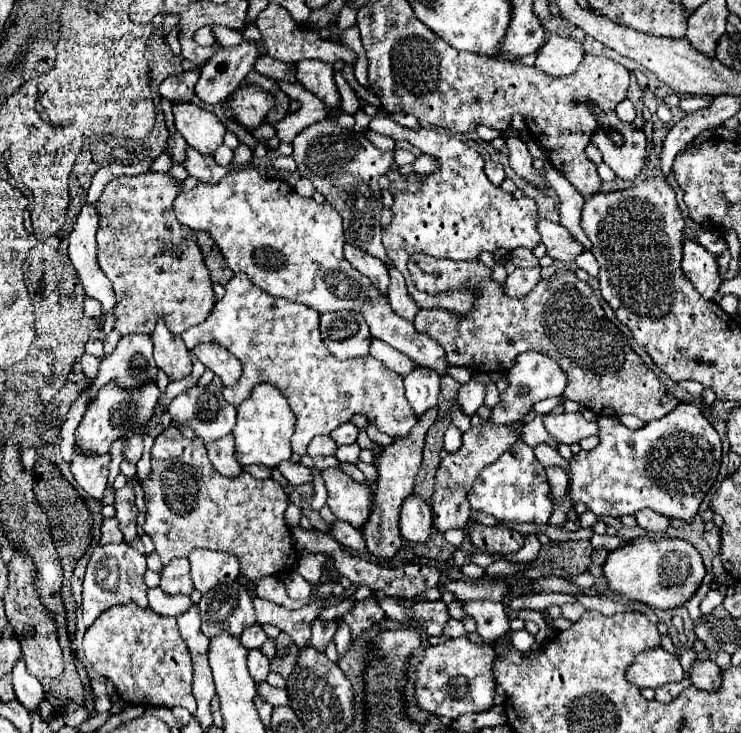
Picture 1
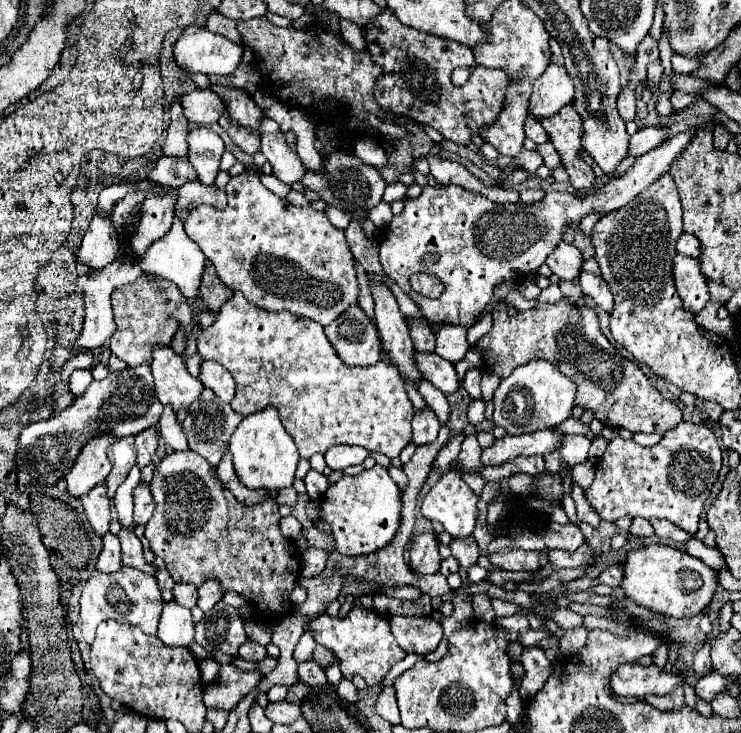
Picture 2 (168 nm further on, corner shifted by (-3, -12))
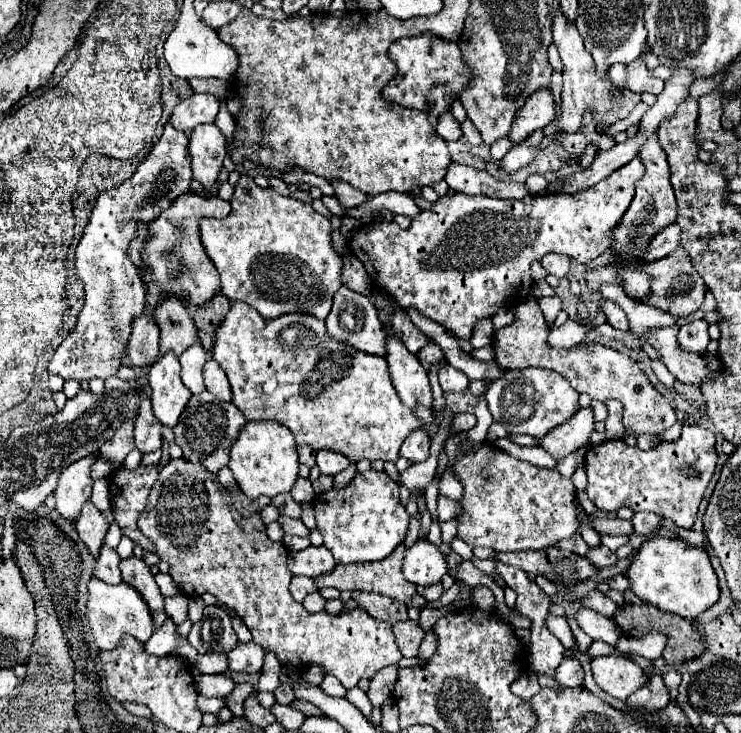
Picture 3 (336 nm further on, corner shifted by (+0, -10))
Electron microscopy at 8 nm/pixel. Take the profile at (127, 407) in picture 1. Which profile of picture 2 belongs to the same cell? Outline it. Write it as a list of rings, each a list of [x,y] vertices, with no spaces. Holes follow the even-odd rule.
[[[101,436],[101,440],[93,440],[93,444],[85,446],[85,452],[81,452],[81,456],[77,458],[77,464],[65,476],[67,492],[73,498],[79,498],[83,494],[87,494],[91,488],[105,482],[105,478],[111,472],[107,448],[113,442],[115,440],[109,440],[109,436]]]

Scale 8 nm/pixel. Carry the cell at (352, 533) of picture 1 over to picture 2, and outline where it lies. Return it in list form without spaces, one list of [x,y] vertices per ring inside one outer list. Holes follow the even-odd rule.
[[[315,526],[303,528],[301,534],[303,534],[303,538],[307,540],[309,546],[315,546],[315,548],[331,548],[333,550],[333,536],[327,536],[319,528],[315,528]]]

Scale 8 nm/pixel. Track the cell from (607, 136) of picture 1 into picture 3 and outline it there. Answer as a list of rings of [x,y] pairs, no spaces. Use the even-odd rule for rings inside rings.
[[[554,8],[554,22],[552,22],[552,36],[554,44],[558,46],[564,70],[564,88],[562,88],[562,112],[560,120],[550,122],[542,132],[554,134],[554,132],[580,132],[582,130],[582,118],[590,110],[594,118],[604,116],[614,108],[614,96],[612,96],[612,80],[606,74],[606,78],[598,78],[598,72],[594,70],[594,58],[590,58],[590,52],[584,48],[582,36],[578,34],[578,28],[572,20],[568,20],[560,8]]]

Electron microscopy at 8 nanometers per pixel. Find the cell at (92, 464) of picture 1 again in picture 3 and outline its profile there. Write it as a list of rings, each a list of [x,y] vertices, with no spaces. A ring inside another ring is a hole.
[[[86,502],[86,506],[82,508],[82,514],[76,520],[76,530],[78,530],[80,538],[88,544],[90,554],[98,556],[100,546],[104,544],[108,522],[106,522],[104,514],[92,502]]]

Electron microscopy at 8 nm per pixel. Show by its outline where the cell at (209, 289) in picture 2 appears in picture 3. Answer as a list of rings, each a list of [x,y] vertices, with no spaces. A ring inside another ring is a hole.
[[[218,292],[214,294],[214,298],[210,298],[210,302],[204,302],[202,306],[194,306],[192,310],[192,318],[196,322],[198,328],[198,336],[202,346],[206,348],[206,352],[210,352],[212,348],[212,338],[214,338],[214,328],[220,324],[220,320],[224,318],[224,314],[230,310],[230,300]]]

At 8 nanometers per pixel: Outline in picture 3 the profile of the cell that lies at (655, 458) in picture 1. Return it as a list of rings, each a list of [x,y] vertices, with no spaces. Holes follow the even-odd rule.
[[[684,424],[682,426],[682,434],[678,440],[674,442],[660,442],[656,448],[642,452],[636,446],[628,446],[622,438],[616,440],[606,440],[600,446],[590,446],[584,466],[588,472],[588,488],[586,494],[588,498],[594,502],[594,506],[602,512],[616,512],[620,508],[630,508],[630,510],[646,510],[646,512],[654,512],[660,514],[668,520],[672,520],[676,526],[680,528],[692,528],[694,520],[696,520],[696,512],[698,506],[702,502],[704,490],[716,470],[716,462],[718,462],[718,454],[714,448],[716,440],[714,434],[706,428],[702,428],[700,424]]]

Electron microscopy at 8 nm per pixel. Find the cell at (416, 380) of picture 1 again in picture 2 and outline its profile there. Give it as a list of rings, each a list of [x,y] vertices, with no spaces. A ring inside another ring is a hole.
[[[431,410],[425,412],[417,412],[413,418],[413,438],[411,442],[415,446],[423,446],[423,444],[431,444],[437,438],[441,424],[437,420],[437,416]]]

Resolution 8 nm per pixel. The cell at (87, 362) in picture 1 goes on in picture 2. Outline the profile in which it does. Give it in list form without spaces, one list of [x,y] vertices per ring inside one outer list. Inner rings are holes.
[[[75,370],[69,378],[69,390],[75,394],[75,396],[81,396],[87,386],[93,382],[93,376],[89,370]]]

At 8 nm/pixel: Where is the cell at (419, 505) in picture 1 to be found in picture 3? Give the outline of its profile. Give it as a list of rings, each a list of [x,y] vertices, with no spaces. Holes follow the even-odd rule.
[[[422,538],[412,548],[406,550],[402,572],[406,580],[418,586],[432,586],[440,584],[442,576],[448,572],[448,564],[438,546]]]

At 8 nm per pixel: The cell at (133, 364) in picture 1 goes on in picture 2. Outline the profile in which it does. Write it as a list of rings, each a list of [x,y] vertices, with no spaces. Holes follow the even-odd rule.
[[[141,364],[141,366],[125,368],[125,370],[121,370],[121,372],[109,372],[109,376],[107,376],[105,380],[101,380],[101,382],[93,380],[93,382],[89,384],[89,388],[85,390],[85,394],[83,394],[83,396],[77,396],[77,398],[75,398],[75,402],[73,402],[67,410],[63,410],[63,412],[59,412],[59,414],[55,414],[55,416],[51,416],[51,418],[47,418],[47,420],[39,420],[39,422],[35,422],[35,424],[29,424],[27,428],[23,428],[23,430],[21,430],[21,434],[19,434],[19,444],[17,444],[17,452],[15,452],[17,488],[19,488],[19,490],[25,490],[25,488],[31,488],[31,486],[53,486],[53,484],[57,484],[57,482],[59,482],[59,480],[69,472],[69,468],[73,468],[73,464],[75,464],[75,460],[77,460],[77,456],[79,456],[81,448],[83,448],[91,438],[101,436],[101,434],[111,434],[111,436],[117,436],[117,438],[121,438],[121,436],[129,436],[129,434],[133,434],[133,436],[135,436],[135,434],[139,434],[139,432],[143,432],[145,428],[155,426],[155,424],[159,422],[161,412],[163,412],[163,404],[157,400],[157,394],[153,392],[153,376],[151,376],[151,372],[149,372],[149,364]]]

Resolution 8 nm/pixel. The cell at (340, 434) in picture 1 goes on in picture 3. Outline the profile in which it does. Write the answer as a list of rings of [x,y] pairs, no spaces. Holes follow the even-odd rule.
[[[320,450],[318,456],[316,456],[316,464],[318,464],[322,474],[336,476],[344,468],[348,468],[350,460],[344,454],[338,454],[338,452],[332,452],[332,450]]]

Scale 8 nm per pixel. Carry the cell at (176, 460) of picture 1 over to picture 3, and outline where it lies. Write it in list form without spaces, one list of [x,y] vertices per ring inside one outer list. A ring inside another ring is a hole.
[[[172,458],[160,470],[160,476],[150,490],[146,510],[138,518],[138,528],[150,542],[154,542],[160,560],[170,564],[168,574],[186,596],[200,596],[206,592],[214,594],[222,604],[236,610],[236,614],[252,632],[254,642],[264,650],[272,650],[282,664],[290,664],[294,668],[318,664],[328,674],[336,676],[344,688],[354,688],[360,678],[370,680],[380,668],[396,664],[402,658],[394,642],[392,626],[370,618],[370,614],[366,614],[362,608],[354,608],[338,616],[328,612],[306,612],[288,590],[292,578],[292,572],[288,570],[288,548],[280,542],[268,540],[266,524],[262,522],[260,514],[242,518],[242,514],[234,510],[230,492],[220,486],[216,474],[208,472],[202,464],[192,464],[184,458]]]

